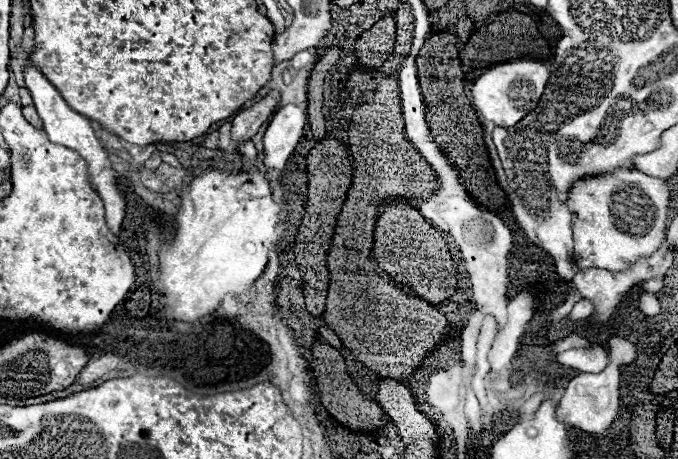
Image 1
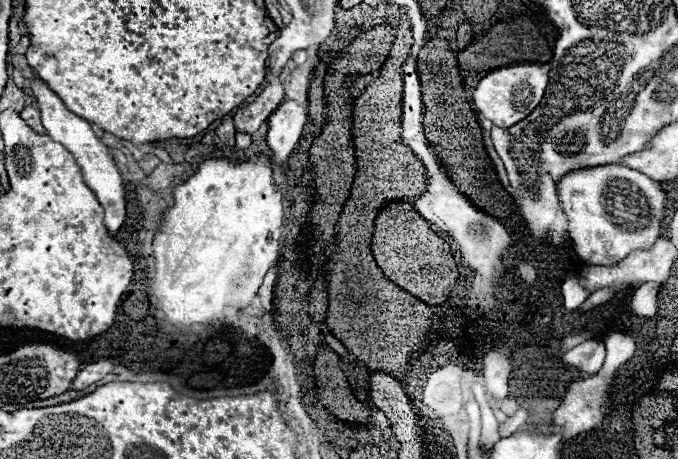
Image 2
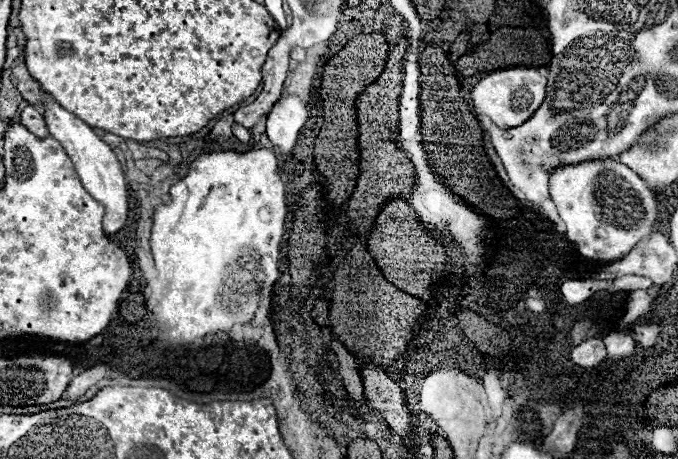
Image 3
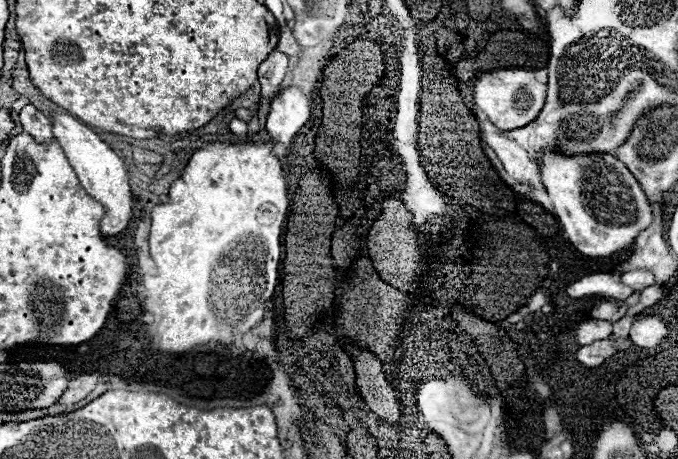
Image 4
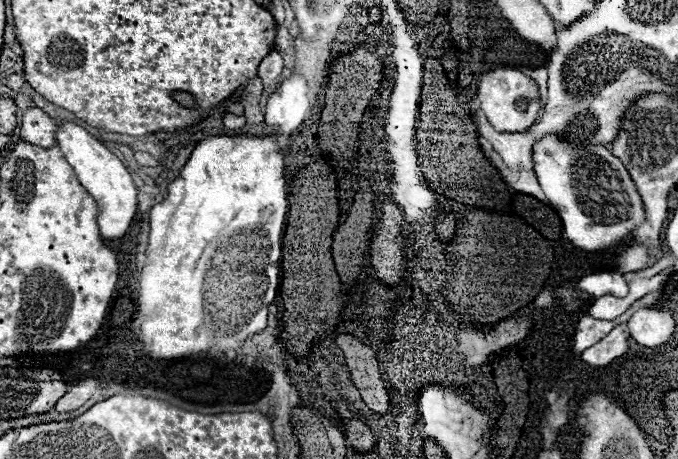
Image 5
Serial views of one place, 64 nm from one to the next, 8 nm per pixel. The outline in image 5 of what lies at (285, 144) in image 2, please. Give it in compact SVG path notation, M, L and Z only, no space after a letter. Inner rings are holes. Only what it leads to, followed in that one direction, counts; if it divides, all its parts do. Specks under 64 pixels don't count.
M302 76L284 80L266 104L266 124L276 128L280 136L288 138L310 116L308 86Z

